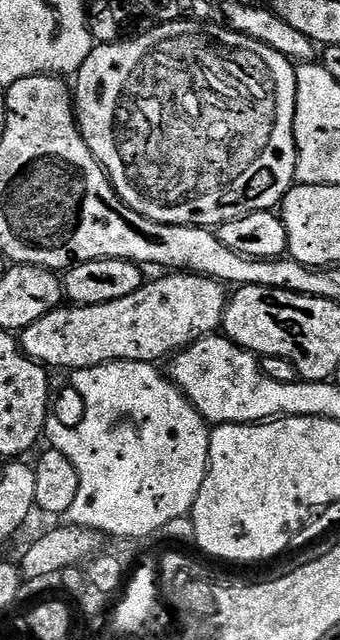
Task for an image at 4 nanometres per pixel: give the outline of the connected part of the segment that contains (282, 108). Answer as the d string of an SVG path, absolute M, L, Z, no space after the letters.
M183 19L152 27L152 31L147 31L144 35L136 34L117 43L96 45L73 79L73 102L75 117L79 120L79 132L85 137L85 145L89 145L93 157L110 177L113 189L119 194L121 201L129 205L129 209L141 213L141 217L149 217L149 221L208 229L217 229L222 223L239 219L254 211L275 211L296 182L296 64L277 53L277 49L269 49L269 45L261 45L261 41L253 41L253 37L237 33L226 25Z

